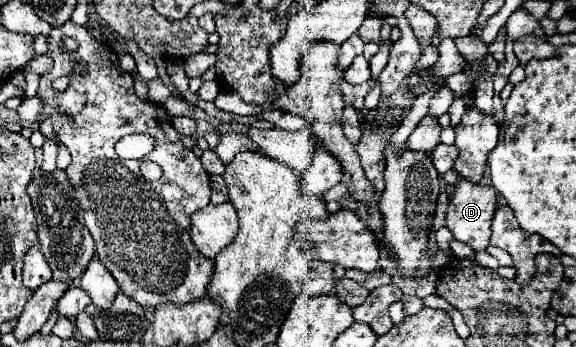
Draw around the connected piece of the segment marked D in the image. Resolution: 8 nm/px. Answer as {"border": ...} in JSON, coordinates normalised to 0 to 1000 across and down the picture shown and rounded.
{"border":[[[795,522],[788,533],[788,568],[778,591],[774,654],[781,660],[788,689],[816,706],[823,723],[844,718],[851,706],[851,677],[854,677],[851,648],[854,648],[854,625],[858,625],[861,597],[865,597],[865,568],[861,568],[861,550],[854,539],[823,533],[816,522]]]}

